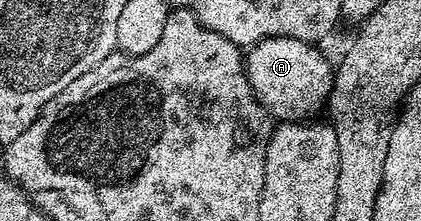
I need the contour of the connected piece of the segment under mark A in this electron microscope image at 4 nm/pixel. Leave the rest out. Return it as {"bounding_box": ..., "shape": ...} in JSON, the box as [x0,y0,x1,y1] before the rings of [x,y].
{"bounding_box":[244,39,334,121],"shape":[[[265,39],[262,43],[254,43],[244,56],[245,76],[249,79],[251,89],[258,103],[277,121],[305,121],[312,111],[326,106],[328,97],[333,92],[334,68],[317,52],[316,46],[298,39]]]}

